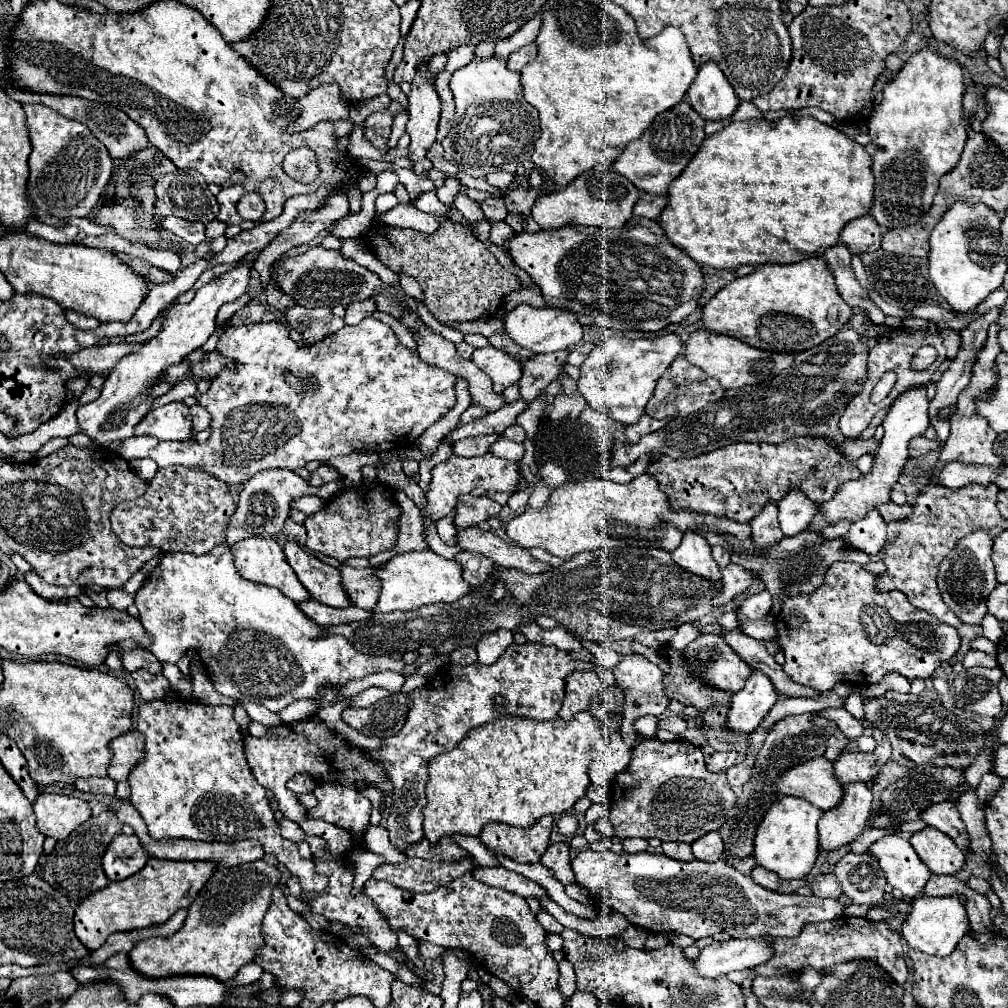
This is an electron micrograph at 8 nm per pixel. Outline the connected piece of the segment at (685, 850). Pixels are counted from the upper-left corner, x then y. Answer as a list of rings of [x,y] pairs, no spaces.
[[[662,842],[662,850],[666,856],[674,858],[674,860],[682,860],[682,862],[690,862],[694,860],[692,850],[688,844],[680,844],[680,842]]]

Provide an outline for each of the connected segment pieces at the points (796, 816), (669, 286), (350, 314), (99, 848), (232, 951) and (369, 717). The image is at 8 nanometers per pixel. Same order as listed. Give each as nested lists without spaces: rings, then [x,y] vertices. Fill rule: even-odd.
[[[782,796],[778,798],[764,820],[760,820],[754,836],[754,858],[760,866],[778,872],[780,878],[804,878],[818,858],[818,818],[822,812],[802,798]]]
[[[632,218],[620,230],[568,224],[558,230],[518,232],[512,236],[512,240],[504,240],[504,246],[510,258],[522,270],[526,270],[532,282],[542,290],[546,304],[552,308],[572,310],[580,318],[580,324],[596,324],[614,330],[658,332],[670,324],[682,322],[696,308],[704,290],[704,274],[700,266],[672,246],[660,230],[662,228],[654,220],[648,220],[646,226],[644,220],[636,218]]]
[[[364,300],[364,302],[352,302],[348,308],[346,308],[346,316],[344,316],[344,322],[348,326],[356,326],[360,320],[364,320],[366,316],[372,316],[376,310],[376,302],[374,300]]]
[[[112,812],[92,816],[90,820],[80,824],[80,828],[76,828],[76,832],[72,832],[68,838],[56,842],[54,852],[46,856],[46,862],[42,866],[42,878],[48,884],[52,884],[52,888],[56,888],[58,892],[64,892],[64,896],[72,900],[72,906],[78,906],[84,898],[102,890],[110,882],[102,868],[102,856],[108,844],[120,834],[122,834],[122,822]]]
[[[256,860],[256,864],[238,864],[236,868],[218,868],[188,908],[184,926],[174,936],[138,942],[130,952],[132,966],[150,978],[212,974],[224,982],[232,980],[242,966],[254,962],[256,952],[264,946],[260,928],[272,904],[272,888],[276,888],[278,882],[280,870],[264,860]]]
[[[392,692],[384,700],[368,708],[346,708],[342,712],[342,720],[362,732],[364,736],[388,738],[394,736],[402,726],[410,712],[412,698],[406,692]]]

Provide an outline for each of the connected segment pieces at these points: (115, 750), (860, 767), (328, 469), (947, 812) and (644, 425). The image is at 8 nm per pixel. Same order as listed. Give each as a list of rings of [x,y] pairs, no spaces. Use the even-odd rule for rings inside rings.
[[[138,730],[126,732],[124,736],[116,736],[110,748],[112,764],[108,766],[108,776],[118,782],[122,778],[128,778],[132,766],[144,756],[144,736]]]
[[[842,752],[834,764],[834,776],[840,784],[870,782],[876,778],[876,758],[870,752]]]
[[[322,464],[316,472],[312,472],[310,484],[312,484],[312,486],[322,486],[322,484],[326,484],[326,482],[334,482],[334,480],[338,480],[340,476],[342,476],[342,474],[340,474],[336,468]]]
[[[940,802],[920,814],[920,820],[946,832],[962,852],[968,852],[968,834],[954,802]]]
[[[644,414],[640,418],[640,422],[634,424],[634,428],[636,428],[636,434],[638,436],[644,436],[644,434],[650,434],[650,432],[660,430],[664,424],[668,424],[668,420],[656,420],[656,418],[650,418],[648,414]]]

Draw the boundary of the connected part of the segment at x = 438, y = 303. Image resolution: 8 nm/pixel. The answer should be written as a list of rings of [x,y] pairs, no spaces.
[[[444,218],[434,234],[374,224],[364,240],[376,260],[396,274],[412,276],[420,284],[426,308],[440,324],[446,326],[474,322],[478,318],[494,318],[502,306],[502,300],[510,292],[520,290],[518,278],[496,262],[484,242],[480,242],[466,226]]]

